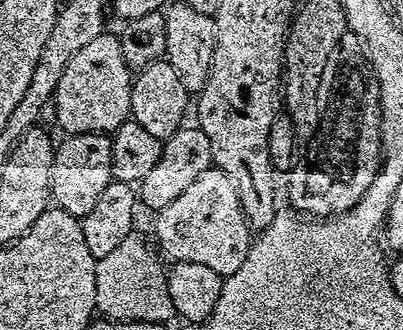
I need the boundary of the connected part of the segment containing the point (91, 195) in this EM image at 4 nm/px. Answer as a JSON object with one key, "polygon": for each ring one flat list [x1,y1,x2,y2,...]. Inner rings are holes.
{"polygon":[[70,134,64,140,66,142,58,141,53,151,49,193,56,209,71,212,71,216,82,219,87,212,91,212,91,208,95,208,103,188,107,188,107,184,114,181,111,172,111,144,113,140,109,134]]}

